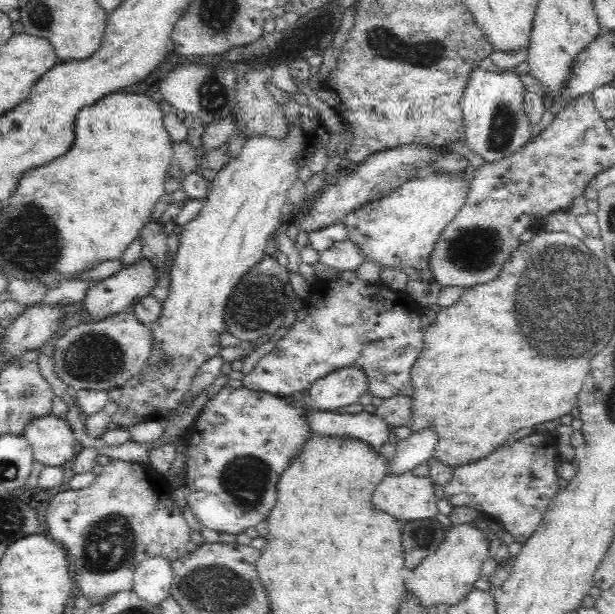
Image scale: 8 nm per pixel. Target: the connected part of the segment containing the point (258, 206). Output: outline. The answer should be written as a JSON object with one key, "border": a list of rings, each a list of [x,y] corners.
{"border":[[[287,103],[283,110],[287,132],[284,137],[247,137],[238,154],[230,158],[211,180],[207,197],[198,215],[187,223],[179,235],[179,251],[171,272],[167,298],[162,303],[162,315],[145,326],[152,334],[151,355],[145,367],[120,388],[122,397],[117,403],[111,426],[133,426],[142,422],[170,418],[181,409],[192,392],[193,379],[200,365],[221,350],[218,335],[225,329],[225,301],[234,289],[235,283],[246,270],[254,267],[263,257],[268,239],[278,234],[283,218],[282,207],[288,200],[288,191],[299,180],[300,171],[306,167],[308,155],[318,147],[328,147],[332,132],[320,119],[318,110],[310,104]]]}

